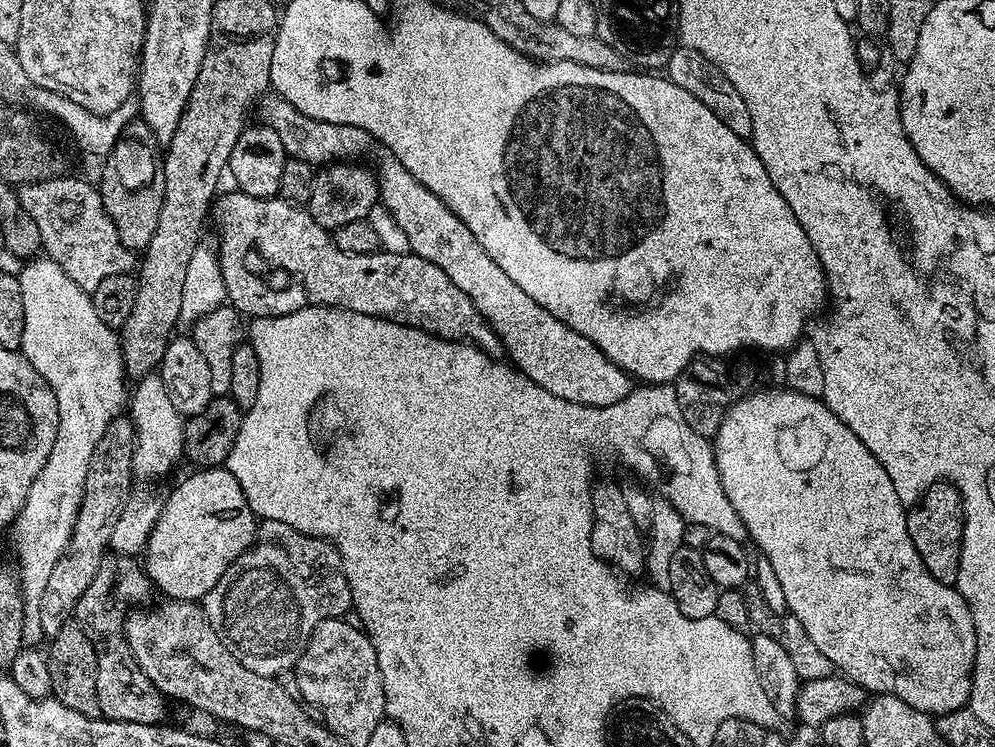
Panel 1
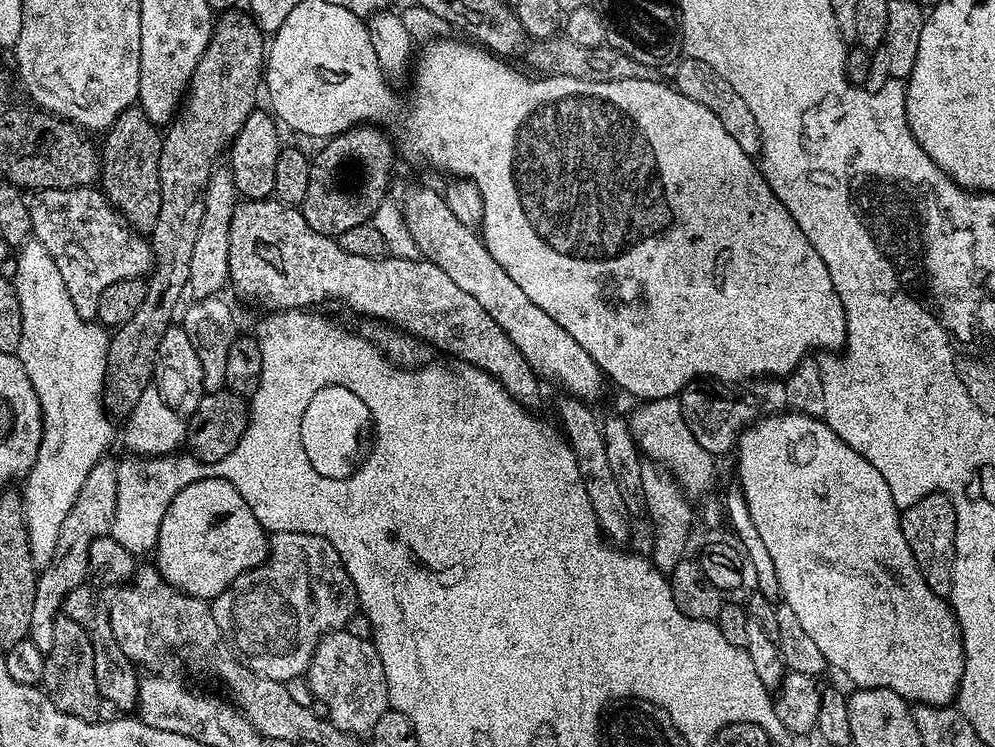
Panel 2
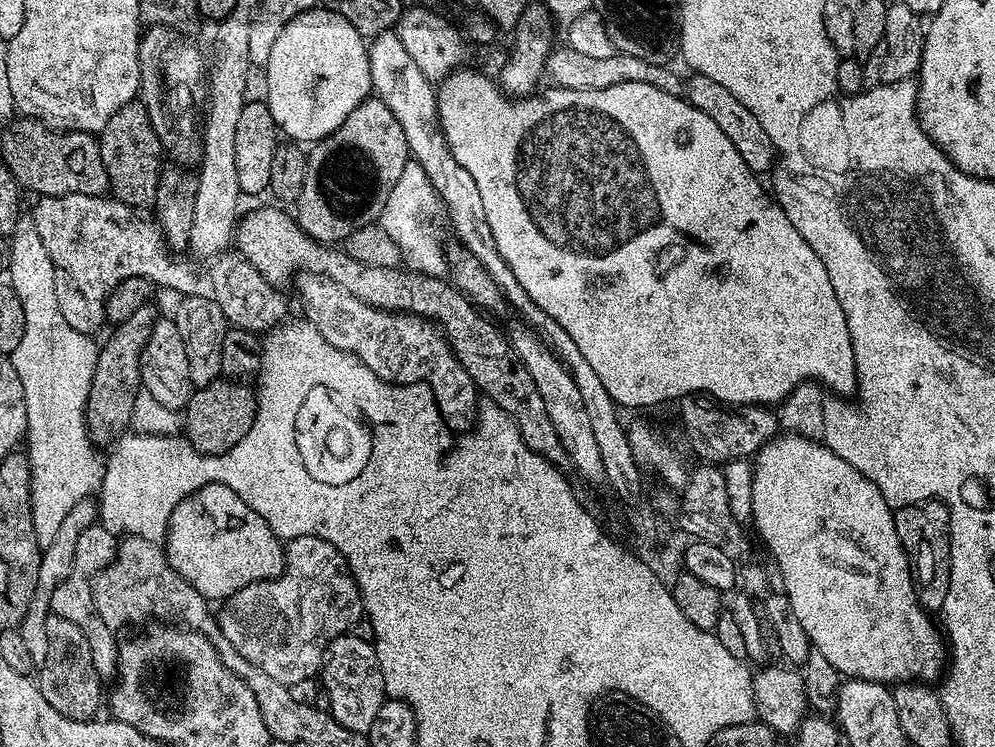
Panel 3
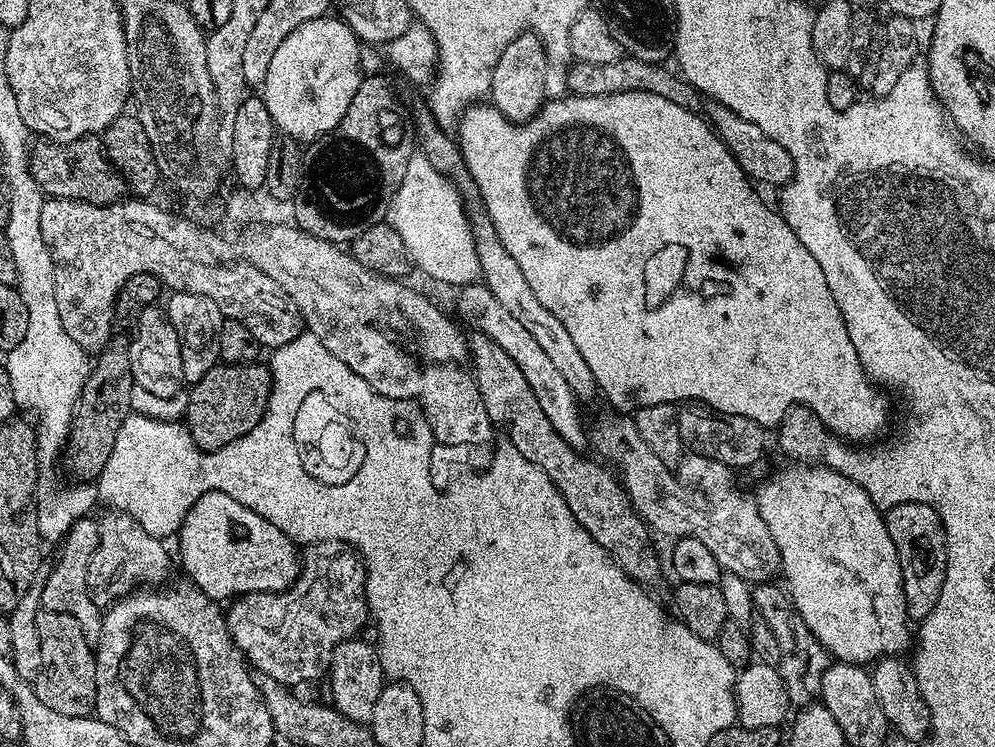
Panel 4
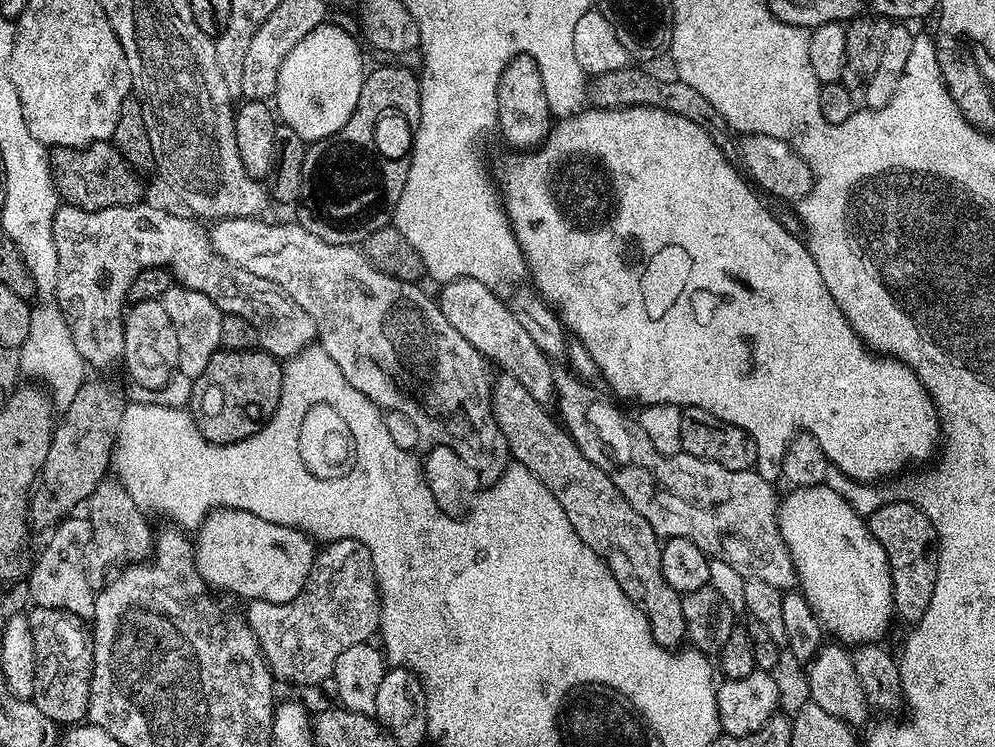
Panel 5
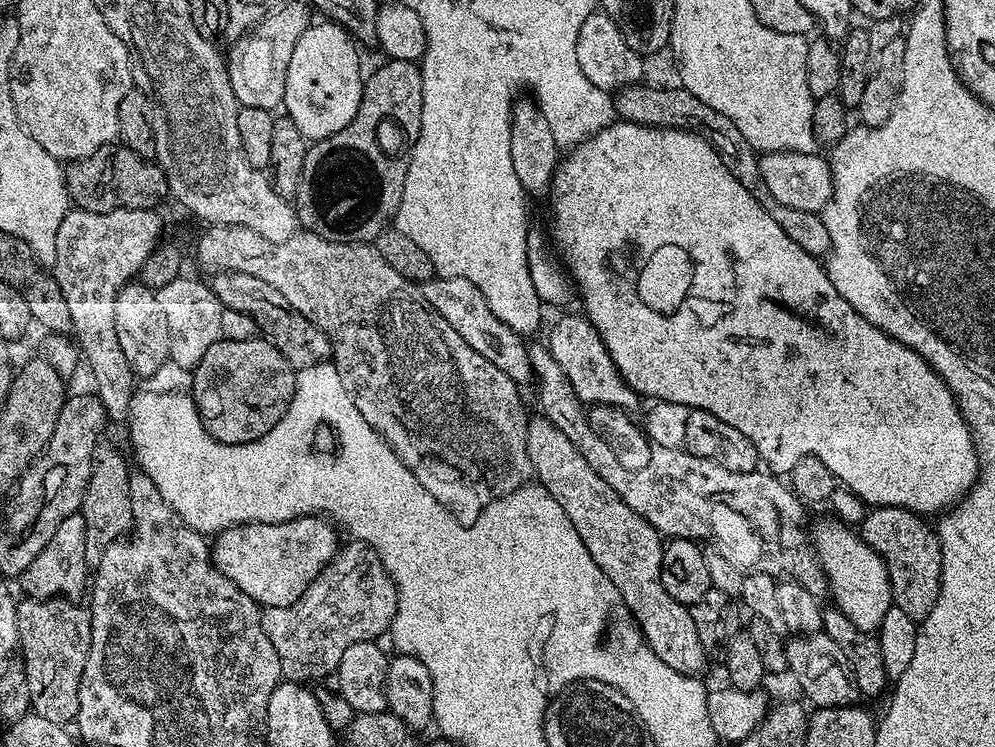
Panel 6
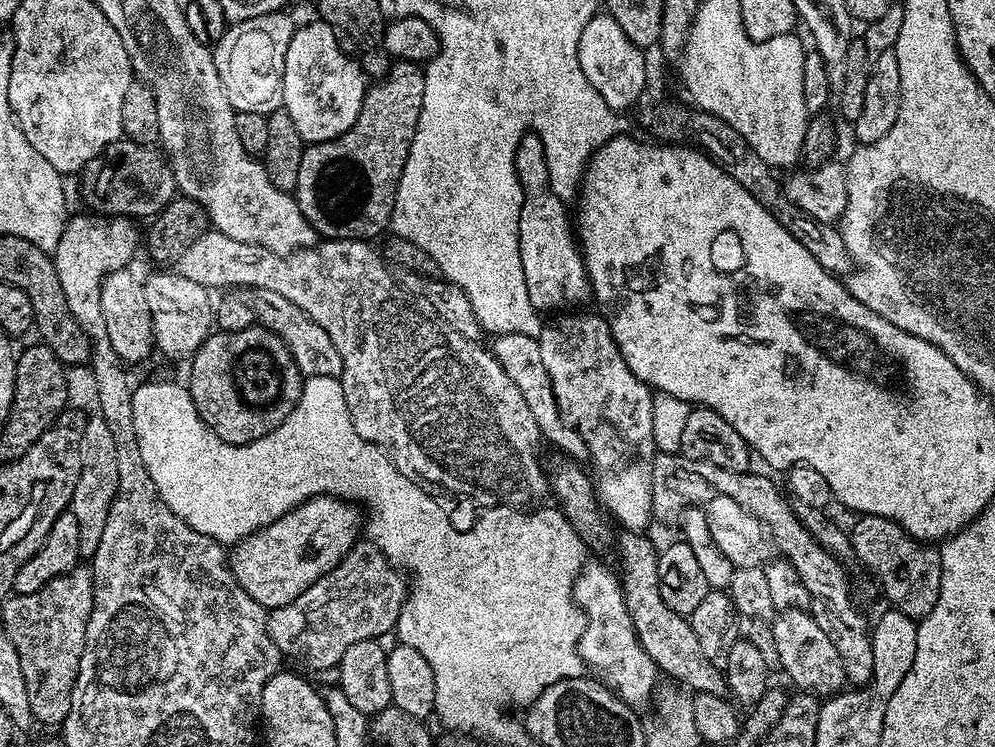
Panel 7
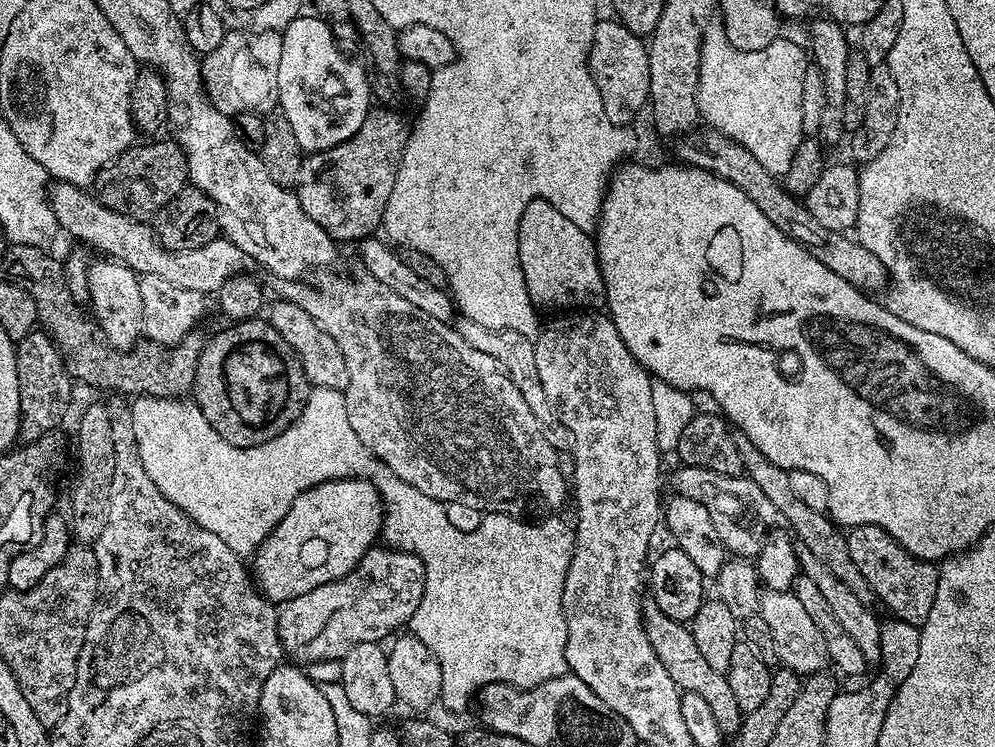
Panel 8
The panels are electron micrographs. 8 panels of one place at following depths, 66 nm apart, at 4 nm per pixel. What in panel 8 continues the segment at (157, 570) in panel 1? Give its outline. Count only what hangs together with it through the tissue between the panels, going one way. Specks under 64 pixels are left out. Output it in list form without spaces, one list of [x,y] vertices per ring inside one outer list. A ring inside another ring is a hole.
[[[349,478],[331,480],[308,488],[278,526],[261,542],[254,553],[254,583],[261,596],[282,606],[287,600],[310,594],[326,582],[340,580],[381,539],[384,527],[384,503],[368,480]]]

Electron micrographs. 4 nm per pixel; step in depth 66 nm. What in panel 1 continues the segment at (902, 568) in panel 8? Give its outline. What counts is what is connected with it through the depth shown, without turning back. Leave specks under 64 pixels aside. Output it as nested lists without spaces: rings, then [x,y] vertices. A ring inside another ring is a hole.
[[[947,482],[930,486],[924,497],[908,508],[908,529],[910,542],[914,542],[914,550],[918,550],[926,570],[930,570],[938,582],[955,585],[964,533],[964,503],[960,491]]]

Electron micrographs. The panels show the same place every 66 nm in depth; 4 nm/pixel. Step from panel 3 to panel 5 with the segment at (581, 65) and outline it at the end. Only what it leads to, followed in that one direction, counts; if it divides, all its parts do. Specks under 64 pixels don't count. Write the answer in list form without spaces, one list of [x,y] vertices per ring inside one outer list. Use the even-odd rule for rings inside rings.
[[[629,66],[622,70],[614,70],[610,74],[602,74],[595,77],[590,84],[590,100],[593,105],[602,108],[629,108],[630,106],[654,106],[662,110],[670,110],[682,118],[690,118],[690,122],[700,124],[707,132],[719,134],[725,131],[724,119],[694,90],[694,86],[686,86],[679,78],[672,80],[659,80],[656,76],[651,76],[648,72],[643,72],[640,68]]]

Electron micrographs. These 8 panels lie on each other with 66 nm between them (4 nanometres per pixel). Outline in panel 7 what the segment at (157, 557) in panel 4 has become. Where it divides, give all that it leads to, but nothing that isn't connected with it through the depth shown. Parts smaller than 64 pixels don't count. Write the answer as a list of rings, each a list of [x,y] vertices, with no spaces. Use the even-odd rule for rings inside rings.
[[[92,414],[84,421],[84,433],[80,443],[80,473],[78,486],[74,486],[74,494],[70,511],[78,518],[78,542],[80,555],[90,558],[98,550],[98,542],[102,542],[102,530],[106,530],[106,518],[114,498],[118,494],[118,458],[114,451],[114,437],[106,422],[98,414]]]

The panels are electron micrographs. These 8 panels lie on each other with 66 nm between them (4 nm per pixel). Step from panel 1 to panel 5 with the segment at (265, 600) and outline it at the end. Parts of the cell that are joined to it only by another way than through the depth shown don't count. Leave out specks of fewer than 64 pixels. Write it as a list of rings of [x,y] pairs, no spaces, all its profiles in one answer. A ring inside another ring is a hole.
[[[337,540],[319,549],[316,561],[312,563],[312,573],[308,575],[306,586],[294,598],[285,604],[253,600],[247,605],[246,619],[258,646],[277,681],[285,680],[288,684],[312,684],[318,686],[322,678],[332,674],[338,654],[346,646],[367,644],[380,631],[380,592],[376,588],[374,562],[370,550],[360,540]]]

